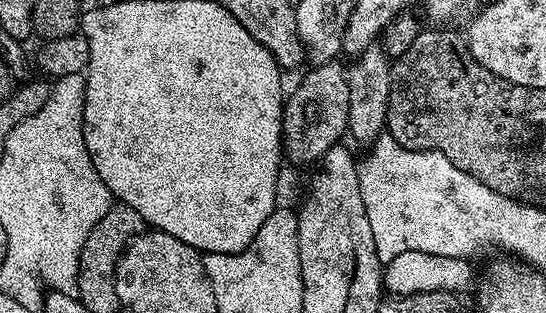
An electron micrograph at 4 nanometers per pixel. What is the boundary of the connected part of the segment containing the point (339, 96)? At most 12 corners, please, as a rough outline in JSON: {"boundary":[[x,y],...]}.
{"boundary":[[313,65],[288,94],[283,153],[321,160],[346,136],[348,79]]}

